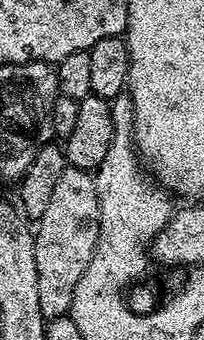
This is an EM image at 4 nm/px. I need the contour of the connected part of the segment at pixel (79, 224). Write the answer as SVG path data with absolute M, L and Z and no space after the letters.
M65 166L52 191L46 213L35 224L34 265L38 265L38 305L42 305L45 320L57 319L69 314L74 301L74 285L78 277L86 273L90 257L98 245L98 189L93 172Z

